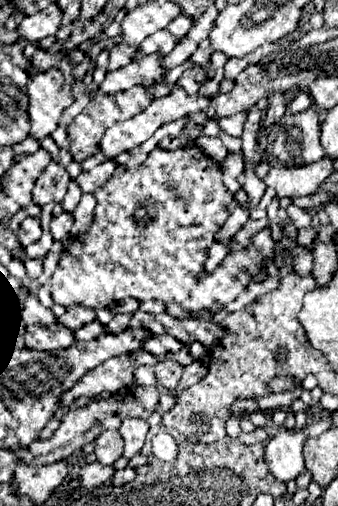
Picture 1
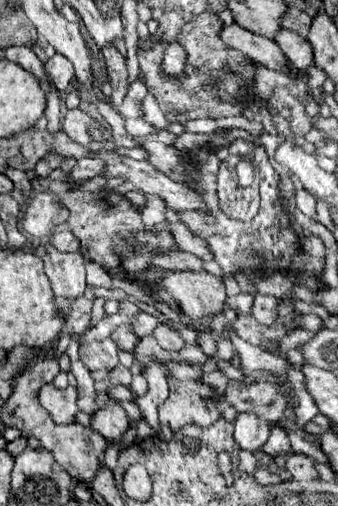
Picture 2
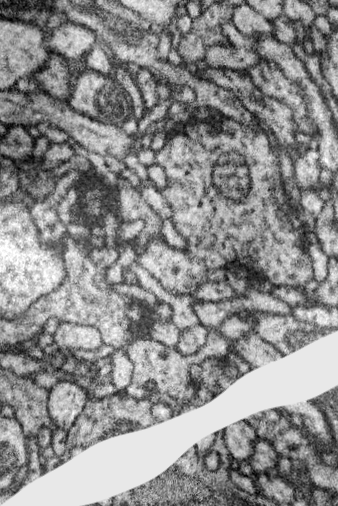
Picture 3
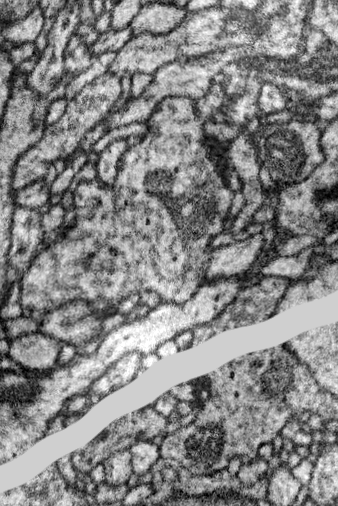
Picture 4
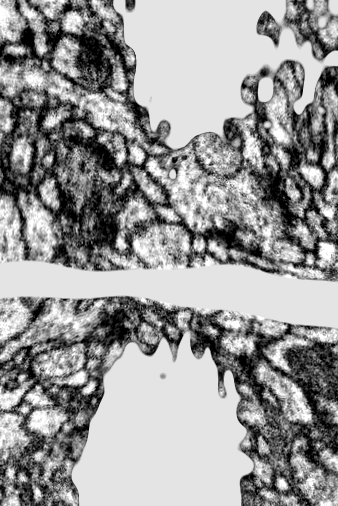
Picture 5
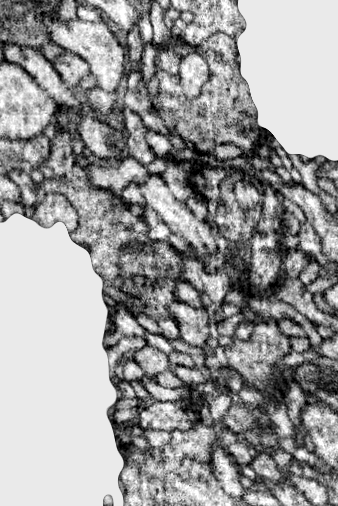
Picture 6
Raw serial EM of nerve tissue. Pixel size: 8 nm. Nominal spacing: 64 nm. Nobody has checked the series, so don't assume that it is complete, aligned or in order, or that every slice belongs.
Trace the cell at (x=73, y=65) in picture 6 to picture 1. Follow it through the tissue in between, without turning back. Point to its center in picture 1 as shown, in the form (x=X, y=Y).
(x=328, y=91)

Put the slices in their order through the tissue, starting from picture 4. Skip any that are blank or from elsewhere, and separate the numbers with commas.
4, 1, 3, 5, 2, 6

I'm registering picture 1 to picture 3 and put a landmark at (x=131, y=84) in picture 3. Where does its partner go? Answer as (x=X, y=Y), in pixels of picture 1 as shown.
(x=265, y=121)

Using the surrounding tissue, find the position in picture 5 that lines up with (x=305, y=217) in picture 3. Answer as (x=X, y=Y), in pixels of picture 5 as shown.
(x=291, y=206)

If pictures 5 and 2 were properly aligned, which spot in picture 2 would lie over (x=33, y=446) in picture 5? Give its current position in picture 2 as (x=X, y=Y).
(x=98, y=456)

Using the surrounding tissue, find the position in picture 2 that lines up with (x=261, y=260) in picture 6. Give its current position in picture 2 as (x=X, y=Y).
(x=268, y=232)

